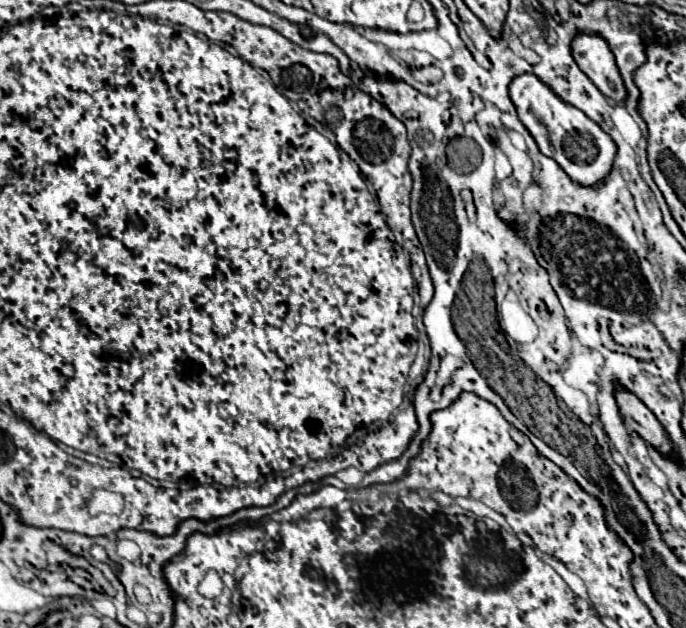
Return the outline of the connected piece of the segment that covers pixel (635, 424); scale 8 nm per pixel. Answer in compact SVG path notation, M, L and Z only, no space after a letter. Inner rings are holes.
M616 387L614 399L626 425L632 431L636 431L644 441L654 443L658 451L670 455L670 443L666 443L666 431L662 431L662 425L658 423L658 419L654 419L654 413L634 393L630 393L624 387Z

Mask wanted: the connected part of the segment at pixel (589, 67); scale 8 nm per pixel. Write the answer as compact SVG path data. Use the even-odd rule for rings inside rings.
M582 33L574 39L572 53L578 67L590 77L602 95L614 99L620 107L624 107L626 87L606 41L598 35Z

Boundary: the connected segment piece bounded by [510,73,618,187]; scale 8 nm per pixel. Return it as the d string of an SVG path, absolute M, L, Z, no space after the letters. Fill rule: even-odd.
M530 73L518 75L510 83L510 97L518 109L520 121L534 137L538 149L546 157L554 159L574 183L584 187L594 187L610 175L618 147L612 141L612 137L604 133L580 109L558 99L554 91L550 91L550 87L546 87L536 75Z

